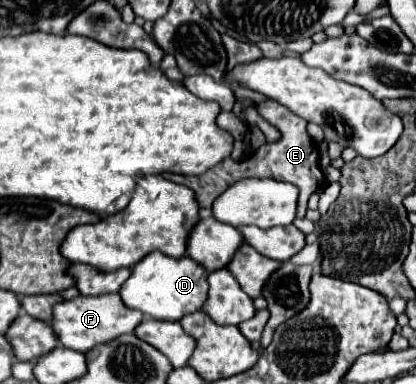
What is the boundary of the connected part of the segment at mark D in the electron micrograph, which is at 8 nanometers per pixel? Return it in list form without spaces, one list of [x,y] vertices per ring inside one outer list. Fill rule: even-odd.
[[[153,251],[133,267],[131,277],[123,283],[119,295],[127,307],[137,309],[147,317],[159,321],[181,321],[183,315],[195,313],[203,307],[207,301],[207,289],[207,271],[191,257],[185,255],[181,259],[171,259],[161,251]]]

